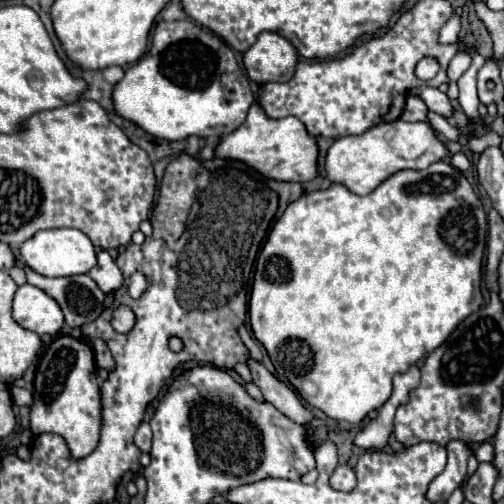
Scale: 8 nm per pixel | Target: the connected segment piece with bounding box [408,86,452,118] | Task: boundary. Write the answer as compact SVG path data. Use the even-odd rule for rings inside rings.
M420 86L420 88L410 88L408 94L412 96L420 96L422 102L428 106L428 110L448 118L452 114L452 106L450 106L450 100L444 92L440 92L438 88L430 88L430 86Z

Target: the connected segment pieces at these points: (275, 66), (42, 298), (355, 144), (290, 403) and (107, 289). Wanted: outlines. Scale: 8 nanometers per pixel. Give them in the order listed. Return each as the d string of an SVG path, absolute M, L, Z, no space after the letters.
M262 32L256 40L256 44L244 54L244 66L248 70L248 76L256 82L256 84L266 84L266 82L288 82L294 76L296 70L296 62L298 62L300 54L296 50L296 46L286 40L284 36L276 34L276 32Z
M32 284L18 288L12 314L22 328L28 328L40 336L58 336L64 326L64 314L58 302Z
M382 122L372 126L368 132L358 136L338 138L326 156L326 172L332 182L344 184L354 194L370 194L388 176L400 170L424 170L430 164L448 158L450 152L446 144L436 136L428 122Z
M250 358L248 368L252 372L254 384L262 390L268 404L284 412L284 416L288 416L290 420L296 420L296 424L310 424L314 420L314 414L298 400L298 396L286 384L276 380L262 364Z
M106 250L98 252L98 264L90 270L90 278L98 284L98 288L104 294L116 292L124 284L120 268L116 266L116 262L112 260L112 256Z

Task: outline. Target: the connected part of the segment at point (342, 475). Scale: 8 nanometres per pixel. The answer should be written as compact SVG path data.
M338 466L330 476L330 486L340 492L350 492L356 486L356 474L350 466Z

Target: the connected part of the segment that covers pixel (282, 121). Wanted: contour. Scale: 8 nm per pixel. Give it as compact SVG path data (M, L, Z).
M254 102L248 110L246 122L222 138L222 142L216 148L216 156L220 158L232 158L242 160L254 170L258 170L266 178L284 180L284 182L310 182L318 176L318 144L316 138L308 134L306 126L294 118L268 118L264 114L264 108Z

